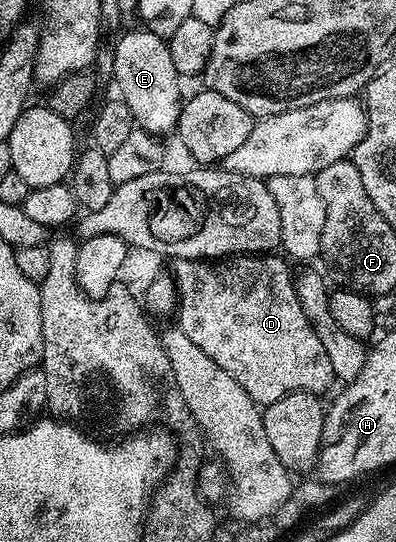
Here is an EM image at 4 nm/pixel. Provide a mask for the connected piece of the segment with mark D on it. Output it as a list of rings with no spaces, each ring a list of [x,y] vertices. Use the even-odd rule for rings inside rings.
[[[228,255],[222,259],[204,259],[190,261],[178,259],[174,262],[173,288],[177,298],[177,327],[213,363],[225,367],[241,387],[255,401],[259,397],[271,397],[274,401],[281,399],[290,390],[323,395],[335,376],[329,355],[317,339],[317,331],[301,311],[297,291],[295,290],[295,273],[288,258],[283,255]]]

